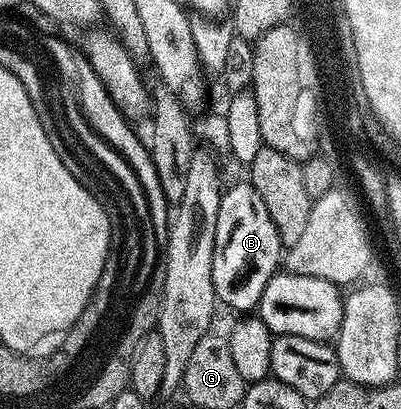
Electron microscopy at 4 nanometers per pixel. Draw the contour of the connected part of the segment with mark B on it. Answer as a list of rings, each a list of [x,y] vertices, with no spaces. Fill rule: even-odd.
[[[242,180],[222,191],[215,228],[215,255],[212,256],[212,284],[218,301],[247,314],[261,302],[263,288],[280,269],[285,247],[271,221],[267,206],[252,183]]]

